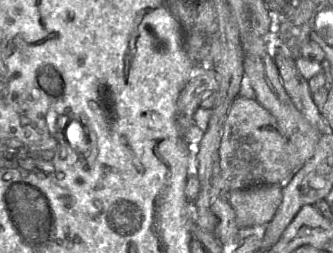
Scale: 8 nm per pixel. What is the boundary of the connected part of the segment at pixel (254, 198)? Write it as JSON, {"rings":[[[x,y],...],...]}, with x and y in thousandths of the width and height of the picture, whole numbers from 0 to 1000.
{"rings":[[[796,727],[682,763],[715,905],[796,893],[847,794],[847,731]]]}

